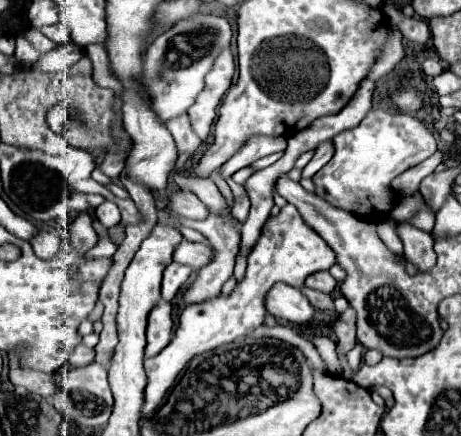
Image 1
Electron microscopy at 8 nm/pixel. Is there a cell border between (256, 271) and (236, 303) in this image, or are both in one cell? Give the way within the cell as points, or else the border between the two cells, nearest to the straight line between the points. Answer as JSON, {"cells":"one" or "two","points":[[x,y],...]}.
{"cells":"one","points":[[252,288]]}

